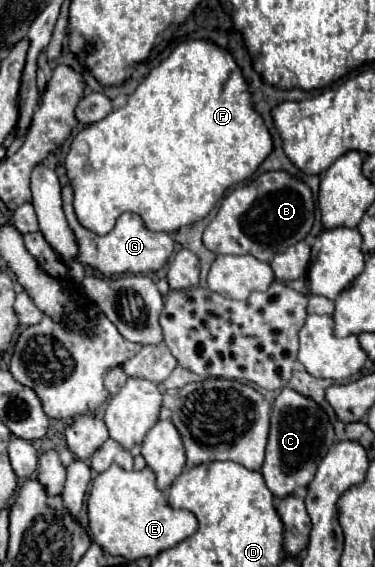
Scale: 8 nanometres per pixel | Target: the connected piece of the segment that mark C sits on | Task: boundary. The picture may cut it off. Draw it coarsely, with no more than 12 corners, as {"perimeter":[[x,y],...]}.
{"perimeter":[[285,387],[261,469],[273,497],[307,487],[333,445],[313,399]]}

